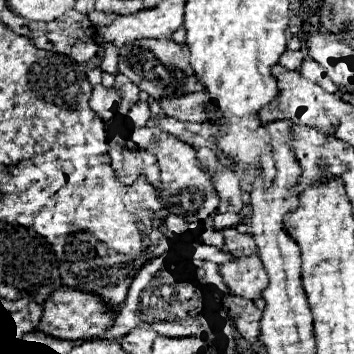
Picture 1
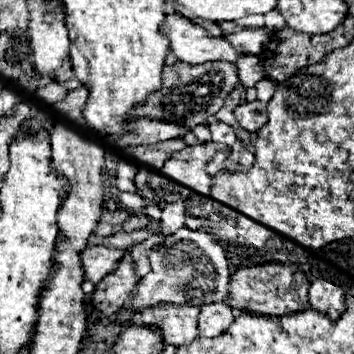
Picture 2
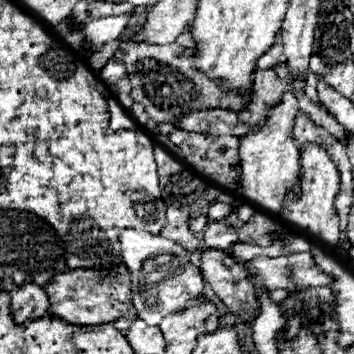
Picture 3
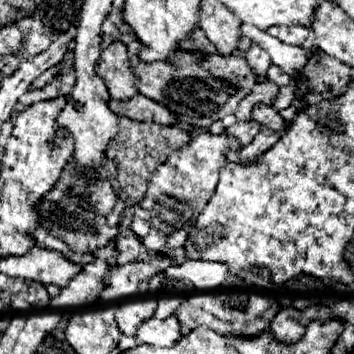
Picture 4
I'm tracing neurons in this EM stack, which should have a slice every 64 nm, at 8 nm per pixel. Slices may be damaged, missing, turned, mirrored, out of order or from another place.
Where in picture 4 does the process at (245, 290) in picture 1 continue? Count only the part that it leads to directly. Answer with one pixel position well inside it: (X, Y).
(45, 266)

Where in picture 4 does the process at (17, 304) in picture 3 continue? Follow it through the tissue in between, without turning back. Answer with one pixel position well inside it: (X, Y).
(290, 325)

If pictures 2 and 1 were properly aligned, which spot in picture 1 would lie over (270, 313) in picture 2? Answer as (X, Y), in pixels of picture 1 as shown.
(81, 334)

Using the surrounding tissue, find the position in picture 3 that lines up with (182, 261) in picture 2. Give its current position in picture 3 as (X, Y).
(173, 275)

